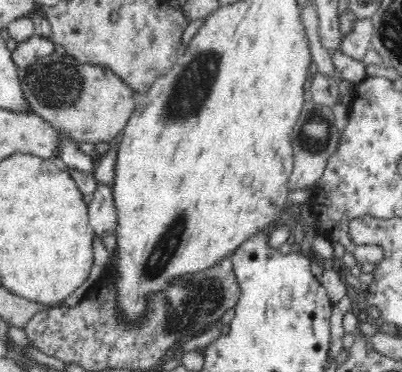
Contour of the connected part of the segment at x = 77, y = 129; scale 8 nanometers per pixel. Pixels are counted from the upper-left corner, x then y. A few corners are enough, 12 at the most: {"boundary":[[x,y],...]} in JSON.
{"boundary":[[38,57],[30,110],[78,142],[120,137],[134,90],[100,64]]}

